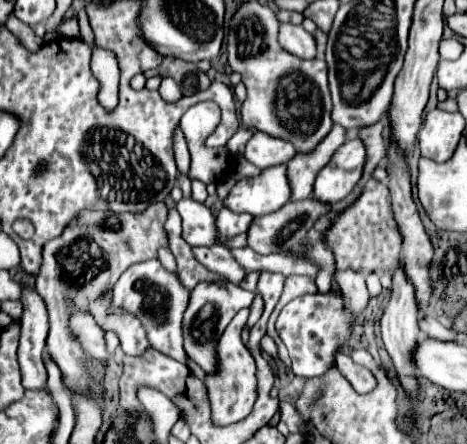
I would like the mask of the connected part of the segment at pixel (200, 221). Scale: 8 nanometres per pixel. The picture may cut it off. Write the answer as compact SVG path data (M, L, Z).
M184 197L182 201L178 201L178 213L182 215L182 239L186 239L186 243L204 247L224 245L228 249L246 247L246 233L236 235L234 239L230 239L230 243L222 243L222 239L218 239L214 213L192 197Z

